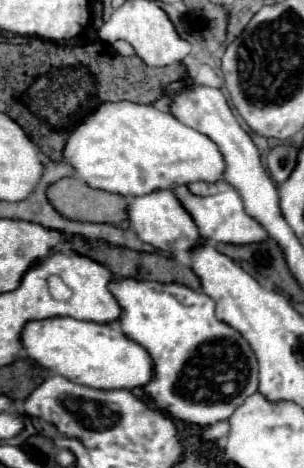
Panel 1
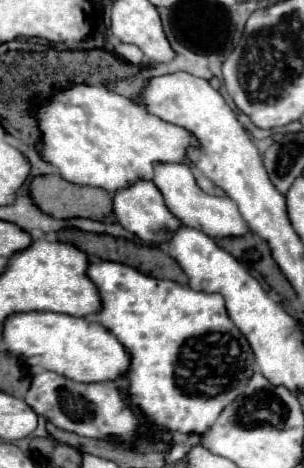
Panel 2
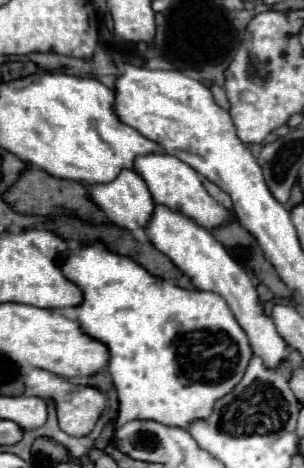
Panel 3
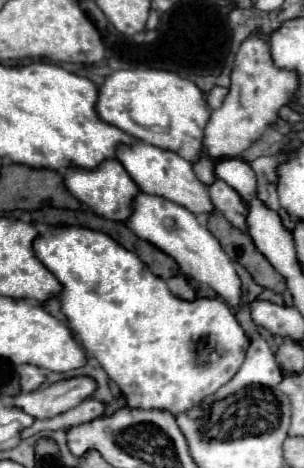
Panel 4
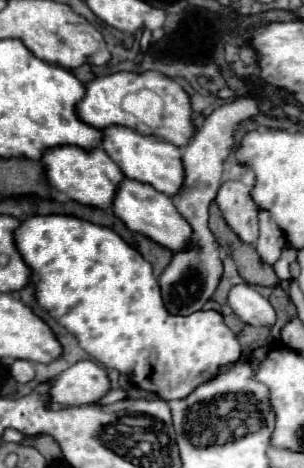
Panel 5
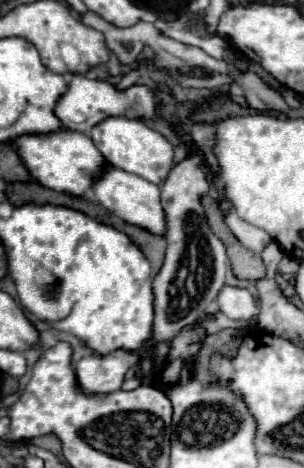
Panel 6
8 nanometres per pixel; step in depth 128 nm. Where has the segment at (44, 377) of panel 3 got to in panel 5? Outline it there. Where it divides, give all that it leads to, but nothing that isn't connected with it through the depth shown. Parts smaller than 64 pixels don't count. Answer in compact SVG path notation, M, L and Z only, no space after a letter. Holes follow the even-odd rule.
M14 360L10 364L10 374L20 382L20 384L26 384L34 378L34 366L30 360Z

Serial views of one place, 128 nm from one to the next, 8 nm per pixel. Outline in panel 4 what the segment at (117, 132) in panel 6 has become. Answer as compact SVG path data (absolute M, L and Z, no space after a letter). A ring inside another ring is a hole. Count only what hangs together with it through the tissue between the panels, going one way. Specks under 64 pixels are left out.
M132 140L132 144L118 144L116 160L120 160L120 164L124 164L126 172L132 176L132 180L136 182L136 186L142 192L164 196L164 198L184 206L186 210L190 210L196 216L212 212L212 202L208 196L208 190L204 188L204 184L200 184L196 180L196 174L192 172L192 164L188 160L184 160L182 156L178 156L176 152L162 150L152 144L144 144L142 140Z

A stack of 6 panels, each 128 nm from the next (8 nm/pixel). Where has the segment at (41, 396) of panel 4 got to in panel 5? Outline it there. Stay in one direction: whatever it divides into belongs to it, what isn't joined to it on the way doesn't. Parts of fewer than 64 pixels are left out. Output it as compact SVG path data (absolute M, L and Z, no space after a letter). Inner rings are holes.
M80 360L52 380L50 406L68 408L98 402L110 392L108 372L92 360Z

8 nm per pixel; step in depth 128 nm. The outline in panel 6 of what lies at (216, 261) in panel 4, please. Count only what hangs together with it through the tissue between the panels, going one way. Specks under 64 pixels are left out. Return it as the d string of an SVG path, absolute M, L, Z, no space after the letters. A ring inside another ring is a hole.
M108 164L108 168L104 168L104 176L100 176L96 184L92 184L92 194L106 210L114 212L128 224L146 228L152 234L164 234L166 220L164 220L164 210L160 206L160 190L156 184Z

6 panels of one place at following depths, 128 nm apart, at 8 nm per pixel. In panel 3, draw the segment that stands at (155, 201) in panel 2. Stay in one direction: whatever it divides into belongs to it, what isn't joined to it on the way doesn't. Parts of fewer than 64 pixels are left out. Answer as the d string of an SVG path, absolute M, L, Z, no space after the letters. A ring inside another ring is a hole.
M126 168L116 180L90 186L88 200L92 200L110 222L126 230L144 228L154 212L154 200L146 182L134 170Z

